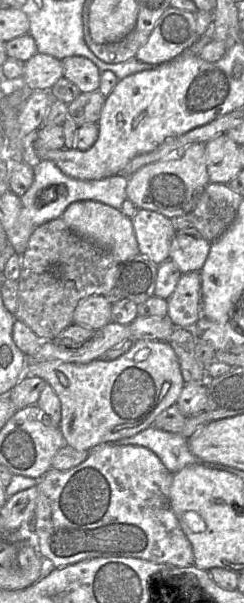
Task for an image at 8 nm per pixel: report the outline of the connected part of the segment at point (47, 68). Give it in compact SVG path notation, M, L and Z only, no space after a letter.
M37 52L25 62L22 82L32 90L50 91L63 76L64 68L61 60Z

